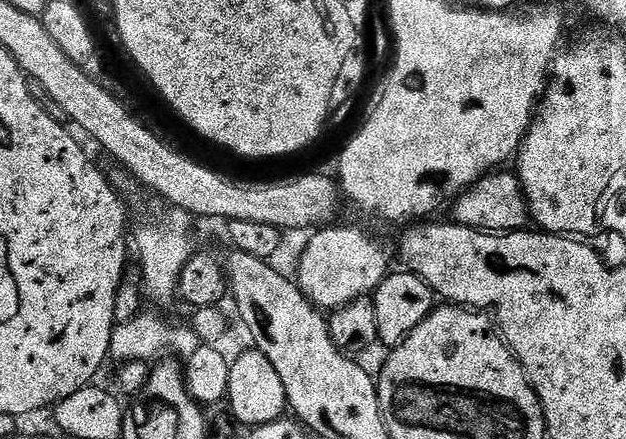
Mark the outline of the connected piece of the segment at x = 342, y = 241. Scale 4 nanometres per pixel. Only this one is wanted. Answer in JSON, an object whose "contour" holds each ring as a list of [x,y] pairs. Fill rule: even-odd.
{"contour":[[[330,224],[318,229],[301,254],[295,281],[314,306],[332,312],[357,298],[372,295],[387,273],[385,250],[353,226]]]}

